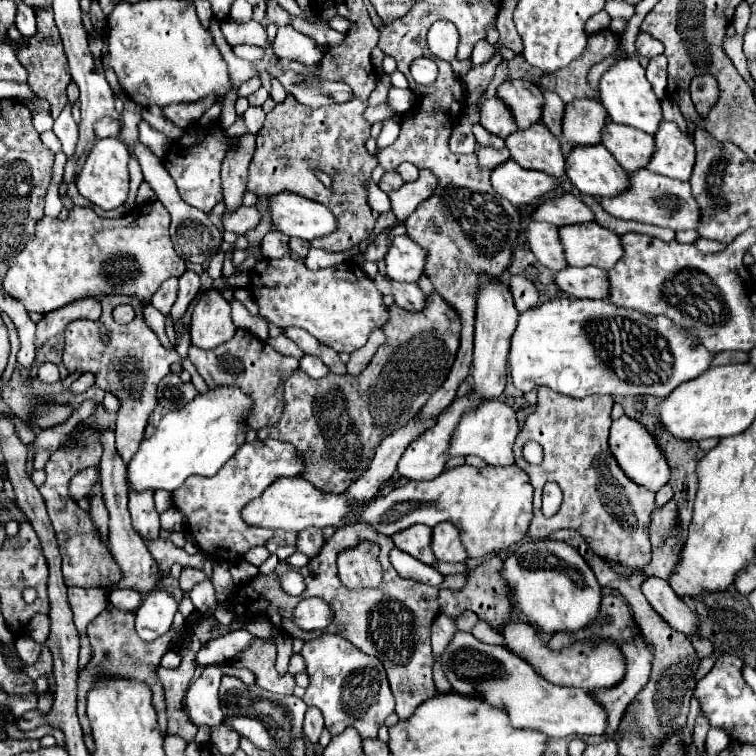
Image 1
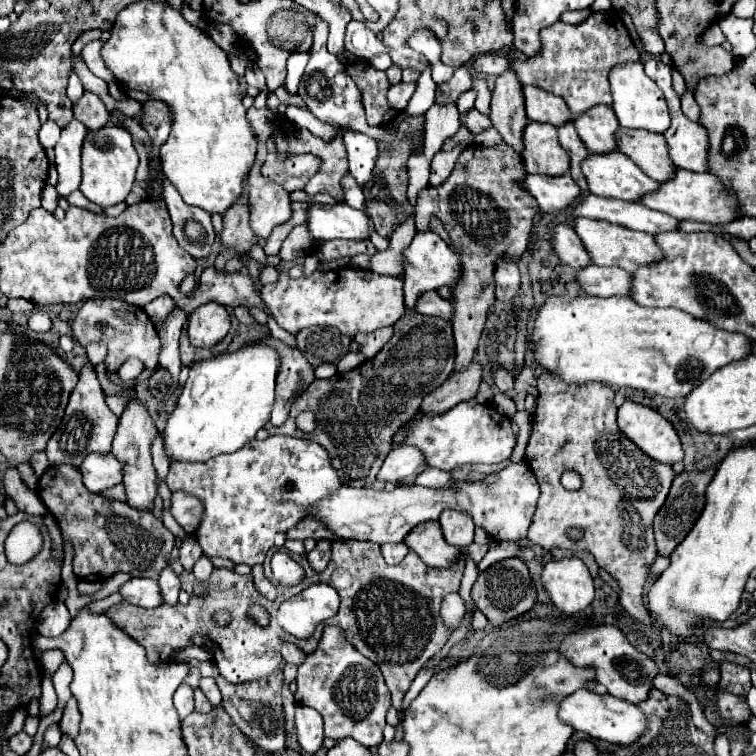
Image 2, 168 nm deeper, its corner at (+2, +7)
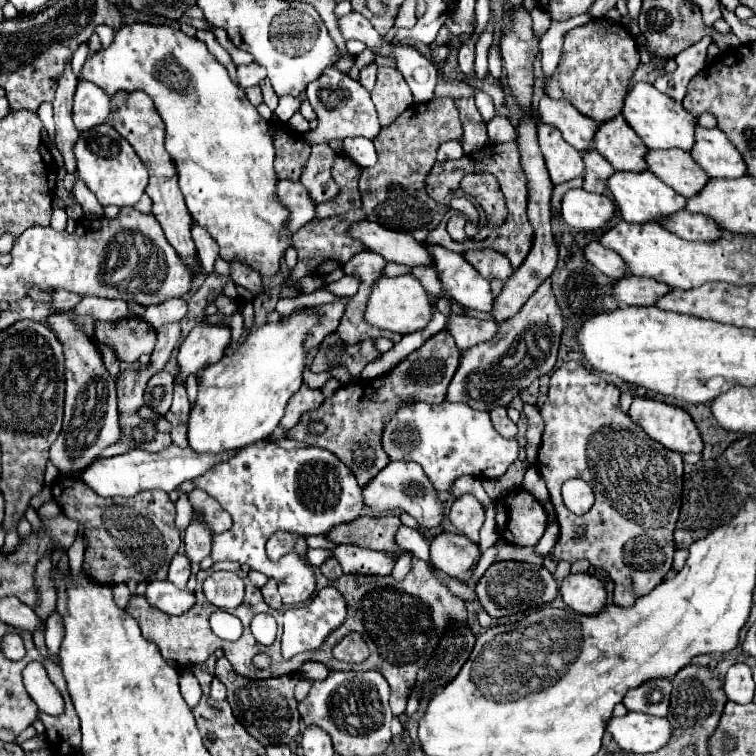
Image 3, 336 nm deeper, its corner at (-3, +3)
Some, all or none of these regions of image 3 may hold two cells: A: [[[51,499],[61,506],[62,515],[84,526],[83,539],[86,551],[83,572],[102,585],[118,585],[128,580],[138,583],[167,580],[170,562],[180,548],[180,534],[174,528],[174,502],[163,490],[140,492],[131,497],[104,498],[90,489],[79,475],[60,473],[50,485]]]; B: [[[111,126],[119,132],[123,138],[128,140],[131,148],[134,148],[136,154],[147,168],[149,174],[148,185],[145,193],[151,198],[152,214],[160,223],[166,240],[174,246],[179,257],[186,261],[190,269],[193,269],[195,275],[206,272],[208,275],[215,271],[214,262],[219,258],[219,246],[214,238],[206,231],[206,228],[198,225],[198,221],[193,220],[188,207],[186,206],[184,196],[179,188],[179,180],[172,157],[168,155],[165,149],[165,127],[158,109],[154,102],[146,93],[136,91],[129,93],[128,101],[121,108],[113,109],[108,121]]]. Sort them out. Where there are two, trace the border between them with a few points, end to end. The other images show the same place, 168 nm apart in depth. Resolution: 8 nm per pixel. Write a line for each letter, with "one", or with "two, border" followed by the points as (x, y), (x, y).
A: one
B: two, border (192, 219), (189, 230), (190, 237), (195, 247), (196, 259), (203, 270)

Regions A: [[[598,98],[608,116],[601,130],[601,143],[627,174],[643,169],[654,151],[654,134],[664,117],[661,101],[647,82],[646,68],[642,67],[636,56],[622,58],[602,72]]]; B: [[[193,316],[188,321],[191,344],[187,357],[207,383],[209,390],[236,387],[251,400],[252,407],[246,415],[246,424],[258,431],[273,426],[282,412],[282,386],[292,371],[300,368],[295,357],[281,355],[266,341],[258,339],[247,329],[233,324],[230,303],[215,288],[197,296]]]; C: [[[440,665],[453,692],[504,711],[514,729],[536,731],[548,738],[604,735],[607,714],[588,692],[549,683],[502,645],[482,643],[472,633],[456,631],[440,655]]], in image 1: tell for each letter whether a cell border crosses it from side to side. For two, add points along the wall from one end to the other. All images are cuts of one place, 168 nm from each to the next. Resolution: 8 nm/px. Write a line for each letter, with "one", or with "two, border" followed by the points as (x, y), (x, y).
A: two, border (607, 119), (639, 128), (653, 135)
B: two, border (237, 327), (231, 338), (212, 348), (206, 349), (195, 344), (192, 345)
C: one

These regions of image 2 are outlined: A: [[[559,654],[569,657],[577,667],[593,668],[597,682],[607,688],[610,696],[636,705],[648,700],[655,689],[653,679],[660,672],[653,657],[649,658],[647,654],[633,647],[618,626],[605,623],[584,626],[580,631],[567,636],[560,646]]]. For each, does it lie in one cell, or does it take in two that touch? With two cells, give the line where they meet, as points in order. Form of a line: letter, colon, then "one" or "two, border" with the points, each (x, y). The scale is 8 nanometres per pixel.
A: one

